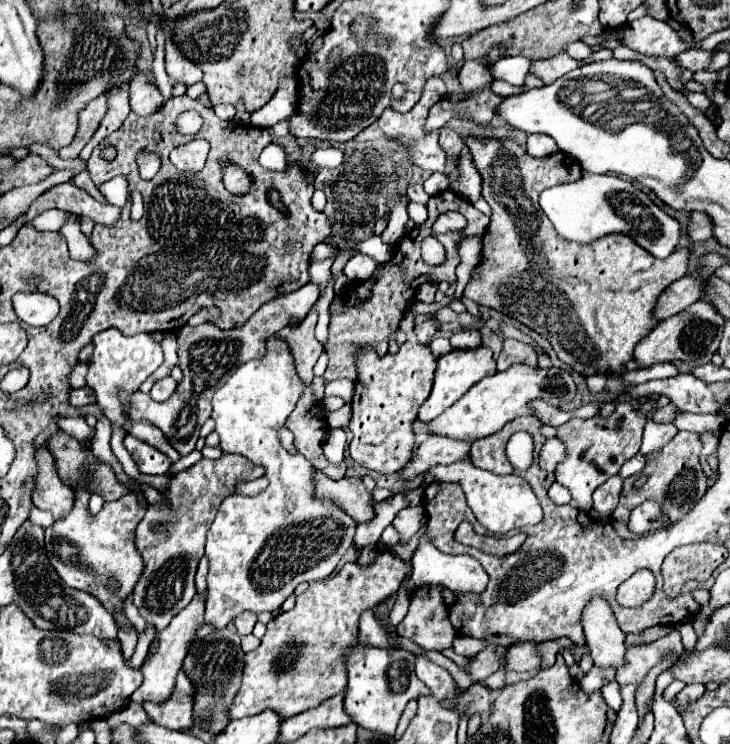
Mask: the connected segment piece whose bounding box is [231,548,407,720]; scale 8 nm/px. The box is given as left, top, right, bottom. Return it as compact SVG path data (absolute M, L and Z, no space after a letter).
M377 548L377 550L375 550L375 560L373 560L369 566L361 566L359 562L347 562L339 572L327 576L325 580L313 582L313 584L311 584L311 586L297 598L297 604L295 604L293 610L289 610L289 612L281 612L277 618L273 618L273 620L267 624L267 632L265 632L265 636L261 638L261 646L255 648L253 652L247 652L247 656L245 656L243 684L241 684L241 688L239 688L237 696L235 696L235 702L233 702L233 706L231 706L231 718L235 720L235 718L243 718L243 716L253 716L253 714L259 714L259 712L265 710L265 708L275 710L281 718L291 718L291 716L295 716L295 714L301 714L301 712L305 712L305 710L309 710L309 708L319 706L319 704L321 704L323 700L327 700L327 698L331 698L331 696L343 692L345 686L347 686L345 650L347 650L347 648L357 640L357 636L359 636L359 618L361 618L361 614L363 614L365 610L375 610L383 600L387 600L389 596L393 596L393 594L397 592L401 580L405 578L405 574L407 574L407 566L405 566L405 562L403 562L399 556L395 556L389 548Z

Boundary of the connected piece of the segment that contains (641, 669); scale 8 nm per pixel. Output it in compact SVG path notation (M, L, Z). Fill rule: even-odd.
M675 628L667 636L655 640L651 644L631 646L625 654L625 666L622 666L616 672L618 683L631 683L639 686L645 680L645 676L649 674L649 670L653 666L657 666L661 660L665 660L667 656L681 658L685 652L687 650L681 642L681 634Z

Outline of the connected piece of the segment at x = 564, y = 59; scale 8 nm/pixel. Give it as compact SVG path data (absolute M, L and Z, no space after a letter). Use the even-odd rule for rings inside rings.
M561 52L557 56L553 56L553 58L547 58L547 60L531 64L531 74L541 78L545 84L551 84L551 82L555 82L555 78L561 78L567 72L571 72L577 66L583 66L583 64L585 62L571 58L567 52Z

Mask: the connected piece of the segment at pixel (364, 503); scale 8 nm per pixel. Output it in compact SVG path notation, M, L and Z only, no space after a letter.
M315 470L315 488L315 496L335 502L335 506L341 506L341 510L353 520L367 522L373 518L373 500L359 476L331 480L323 472Z

